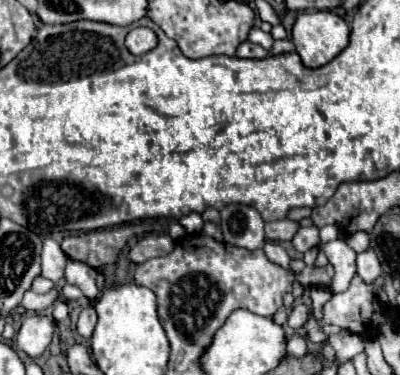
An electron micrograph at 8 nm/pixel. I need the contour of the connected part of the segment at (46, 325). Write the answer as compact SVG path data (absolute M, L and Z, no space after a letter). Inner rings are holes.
M34 314L24 318L16 342L18 348L24 350L30 358L38 358L52 342L52 334L54 334L54 320L48 316Z

